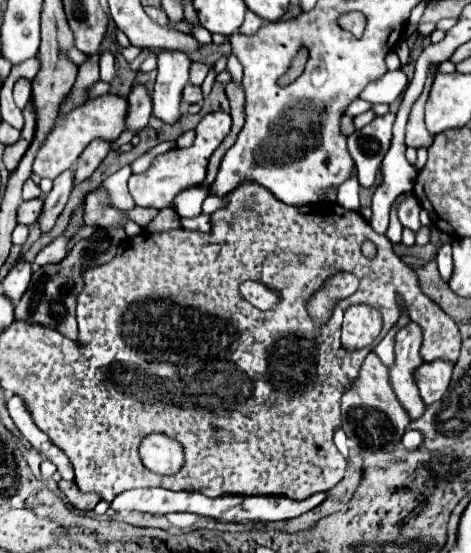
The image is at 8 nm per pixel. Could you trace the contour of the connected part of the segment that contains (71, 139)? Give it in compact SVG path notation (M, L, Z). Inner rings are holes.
M107 93L105 97L97 97L97 99L91 99L91 101L85 101L83 105L75 107L67 115L57 117L53 129L49 131L49 135L45 137L45 141L41 143L41 147L37 151L37 157L35 157L35 163L33 163L33 171L39 177L55 179L57 175L67 171L77 161L77 157L83 153L83 149L93 139L105 139L105 141L117 139L127 129L127 125L125 125L127 113L129 113L127 99L119 97L119 95L113 95L113 93Z

